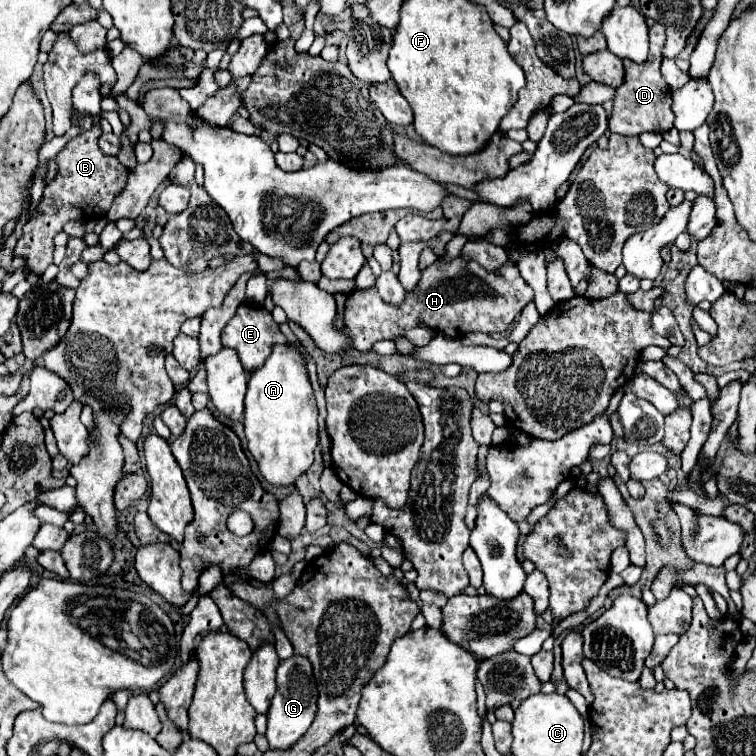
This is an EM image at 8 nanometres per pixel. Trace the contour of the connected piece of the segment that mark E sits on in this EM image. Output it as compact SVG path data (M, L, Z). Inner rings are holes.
M240 304L238 306L236 316L224 326L224 332L222 332L222 346L224 348L232 348L232 350L238 352L242 368L248 374L252 374L254 370L262 368L266 358L270 356L270 350L276 344L286 344L286 338L280 332L278 324L272 320L272 316L266 310L256 308L256 306L248 306L248 304Z

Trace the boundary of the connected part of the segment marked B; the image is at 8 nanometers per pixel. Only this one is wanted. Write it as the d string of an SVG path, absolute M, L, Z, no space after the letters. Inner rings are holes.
M94 124L92 130L82 136L72 138L56 156L58 176L52 184L44 188L44 198L30 222L24 224L24 232L16 244L14 256L26 256L28 268L34 272L44 272L52 264L54 254L54 236L70 220L88 220L88 210L98 210L98 216L104 216L112 206L116 194L122 192L128 178L128 168L118 162L118 158L108 158L98 148L98 138L102 134L100 124Z

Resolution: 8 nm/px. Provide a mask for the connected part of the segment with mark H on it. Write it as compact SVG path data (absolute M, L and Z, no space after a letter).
M510 262L504 264L500 268L500 272L496 272L496 274L486 272L482 266L468 266L468 272L464 274L464 278L434 278L434 266L424 268L420 274L422 274L422 278L420 278L418 286L412 292L406 292L406 300L400 306L386 304L378 296L378 290L374 286L366 288L366 290L354 290L348 296L344 320L346 320L346 330L354 340L354 348L358 348L360 352L368 352L374 342L398 340L404 336L406 330L416 328L420 324L434 328L434 330L438 330L450 338L462 338L464 334L470 334L470 332L484 332L484 334L506 332L508 326L512 324L512 320L516 318L516 314L520 314L522 308L534 300L534 290L522 280L518 268Z

